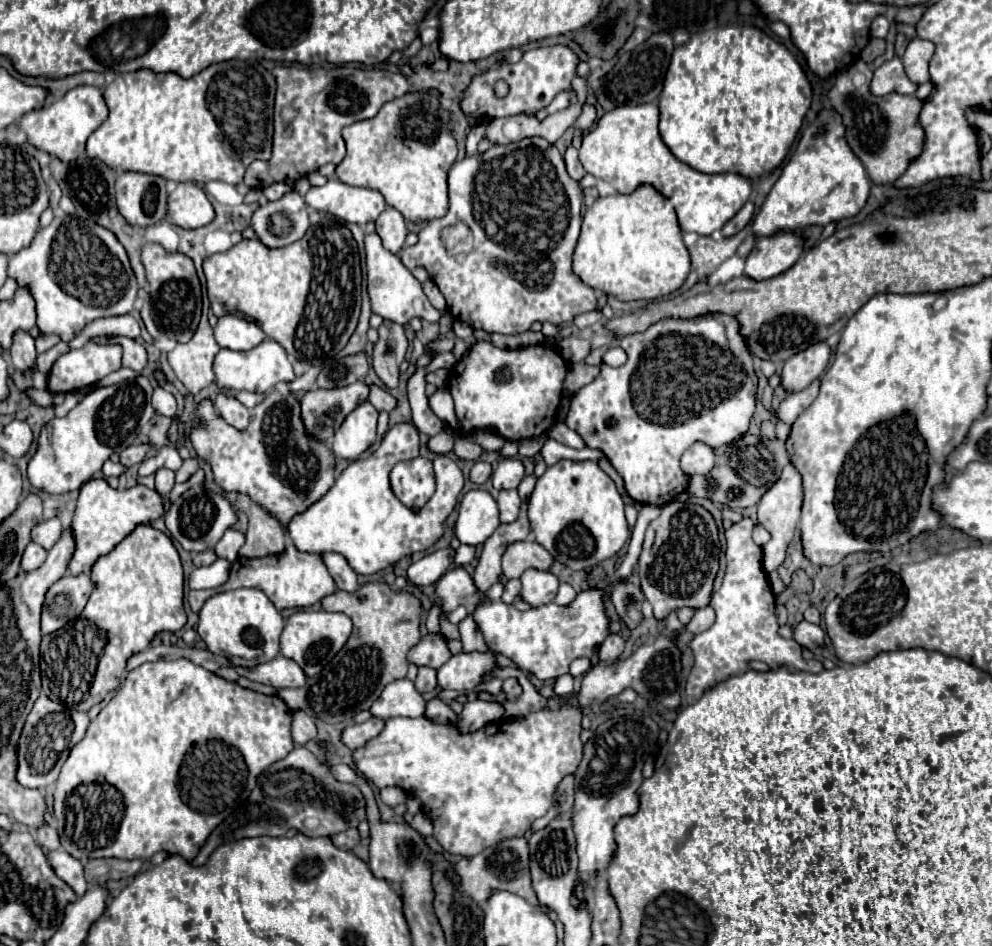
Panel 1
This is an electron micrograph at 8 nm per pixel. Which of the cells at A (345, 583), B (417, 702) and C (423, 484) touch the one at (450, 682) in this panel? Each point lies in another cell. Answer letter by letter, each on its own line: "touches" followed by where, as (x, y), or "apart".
A: apart
B: apart
C: apart

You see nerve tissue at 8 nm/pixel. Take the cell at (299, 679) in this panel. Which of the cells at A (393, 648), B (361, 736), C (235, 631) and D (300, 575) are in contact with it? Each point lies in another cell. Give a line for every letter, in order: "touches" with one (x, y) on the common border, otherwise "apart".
A: touches (294, 687)
B: apart
C: touches (258, 664)
D: apart

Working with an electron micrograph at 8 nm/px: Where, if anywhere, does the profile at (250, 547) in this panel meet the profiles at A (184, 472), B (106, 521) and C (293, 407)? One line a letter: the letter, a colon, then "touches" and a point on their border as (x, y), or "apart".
A: apart
B: apart
C: touches (263, 509)

